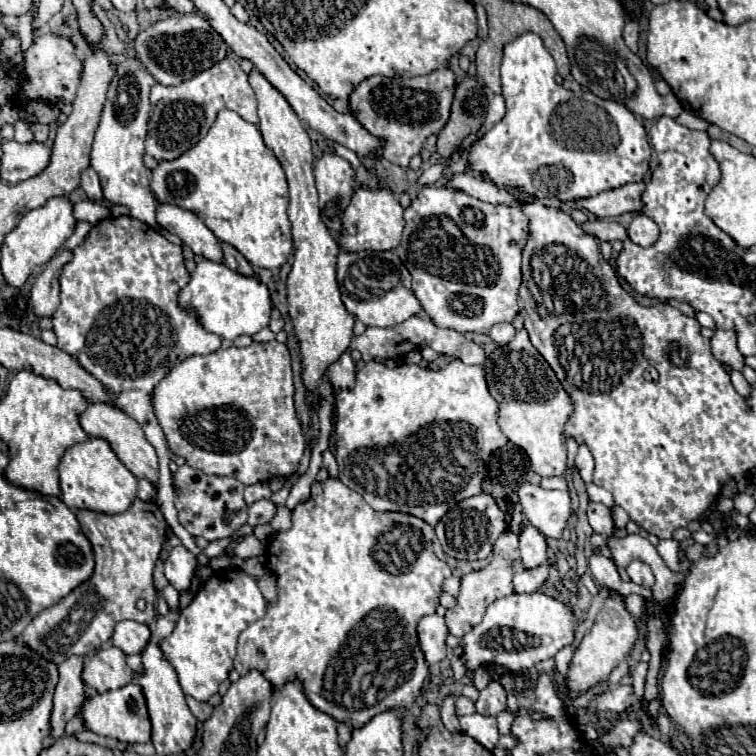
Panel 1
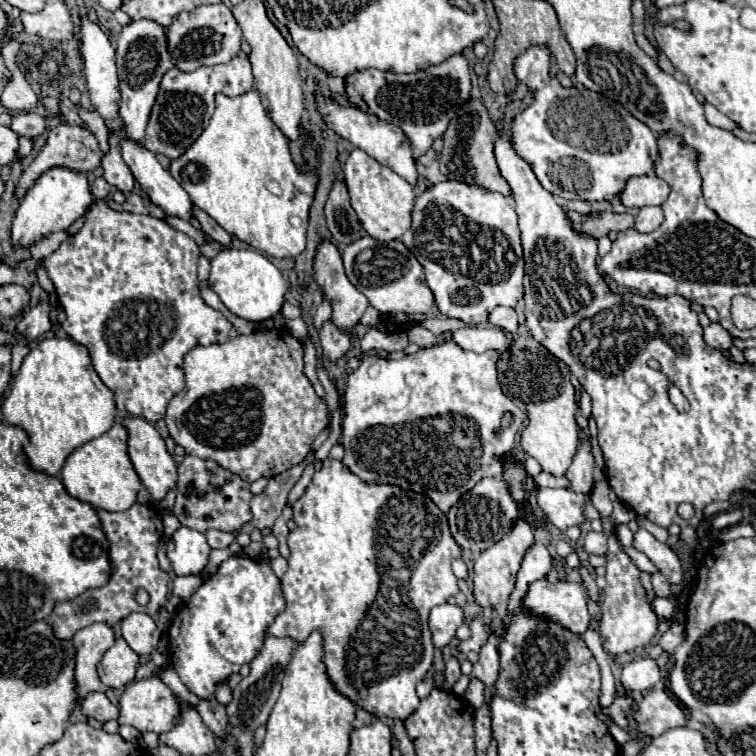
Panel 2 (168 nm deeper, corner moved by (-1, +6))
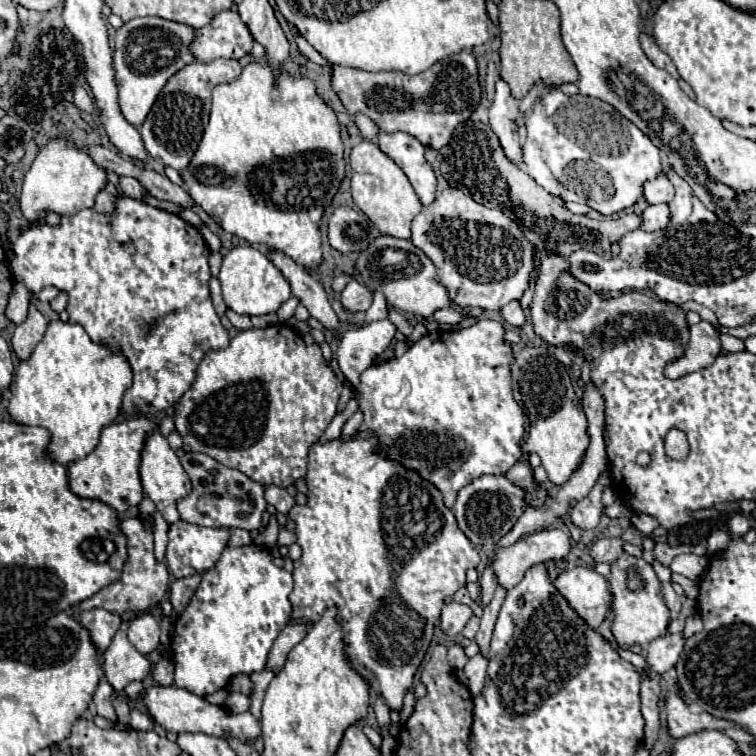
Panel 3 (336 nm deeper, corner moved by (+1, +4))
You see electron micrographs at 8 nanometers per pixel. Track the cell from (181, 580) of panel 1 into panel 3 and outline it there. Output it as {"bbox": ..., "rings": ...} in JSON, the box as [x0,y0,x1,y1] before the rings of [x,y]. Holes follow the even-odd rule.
{"bbox":[168,520,228,578],"rings":[[[178,520],[168,530],[168,568],[176,578],[204,572],[214,566],[226,542],[228,530],[224,528],[200,528]]]}

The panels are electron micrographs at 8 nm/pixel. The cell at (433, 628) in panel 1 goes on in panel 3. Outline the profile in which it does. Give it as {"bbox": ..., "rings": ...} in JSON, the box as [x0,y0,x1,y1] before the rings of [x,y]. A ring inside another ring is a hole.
{"bbox":[440,602,472,636],"rings":[[[450,602],[442,608],[442,614],[440,614],[440,630],[446,634],[446,636],[456,636],[462,632],[464,624],[468,622],[468,618],[472,616],[472,610],[464,604],[458,604],[458,602]]]}

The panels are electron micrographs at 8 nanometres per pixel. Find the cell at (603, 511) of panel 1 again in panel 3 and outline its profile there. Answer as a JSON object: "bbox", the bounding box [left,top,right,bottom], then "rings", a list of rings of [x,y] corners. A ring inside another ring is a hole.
{"bbox":[608,554,670,648],"rings":[[[622,554],[616,562],[610,564],[610,570],[612,570],[612,574],[608,580],[608,588],[612,594],[612,614],[614,614],[612,634],[614,634],[616,642],[626,648],[634,646],[634,644],[646,646],[654,638],[664,636],[668,622],[670,622],[670,614],[662,600],[660,582],[658,582],[652,566],[646,564],[642,558]]]}

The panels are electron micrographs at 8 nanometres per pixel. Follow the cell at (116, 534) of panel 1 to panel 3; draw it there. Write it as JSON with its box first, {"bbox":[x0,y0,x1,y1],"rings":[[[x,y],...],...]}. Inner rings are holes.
{"bbox":[70,516,170,618],"rings":[[[120,516],[120,530],[124,532],[124,536],[128,540],[128,560],[124,562],[124,570],[122,570],[120,580],[112,582],[110,586],[96,592],[92,598],[74,606],[70,616],[78,618],[82,612],[94,610],[94,608],[106,608],[108,612],[118,614],[118,616],[122,616],[126,612],[152,614],[156,610],[156,606],[160,604],[160,600],[164,598],[164,594],[170,586],[170,574],[168,574],[166,564],[158,562],[156,556],[154,556],[154,536],[152,536],[152,532],[146,530],[144,522],[140,518],[134,518],[134,516]]]}

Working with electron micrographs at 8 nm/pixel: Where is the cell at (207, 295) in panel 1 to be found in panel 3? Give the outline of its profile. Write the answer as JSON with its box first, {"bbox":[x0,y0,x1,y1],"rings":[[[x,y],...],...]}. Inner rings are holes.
{"bbox":[218,246,290,316],"rings":[[[236,246],[226,252],[218,274],[224,302],[230,310],[246,316],[262,316],[276,312],[290,298],[290,284],[282,278],[282,272],[256,248]]]}

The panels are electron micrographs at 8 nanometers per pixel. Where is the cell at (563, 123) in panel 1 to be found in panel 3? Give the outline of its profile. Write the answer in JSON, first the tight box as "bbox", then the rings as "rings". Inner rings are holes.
{"bbox":[524,90,662,216],"rings":[[[550,90],[532,114],[526,118],[526,142],[524,142],[524,166],[526,172],[550,194],[560,196],[564,202],[584,202],[596,212],[608,216],[632,206],[642,198],[642,182],[656,178],[662,172],[660,150],[652,140],[626,120],[610,104],[590,96],[566,96],[560,90]]]}

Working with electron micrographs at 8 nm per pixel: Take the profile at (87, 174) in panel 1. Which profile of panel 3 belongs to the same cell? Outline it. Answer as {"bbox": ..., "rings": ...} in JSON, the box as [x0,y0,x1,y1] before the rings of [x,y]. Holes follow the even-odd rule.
{"bbox":[94,190,116,212],"rings":[[[100,190],[96,194],[94,210],[98,210],[98,212],[110,212],[110,210],[114,210],[114,202],[116,202],[116,198],[112,194],[108,194],[106,190]]]}

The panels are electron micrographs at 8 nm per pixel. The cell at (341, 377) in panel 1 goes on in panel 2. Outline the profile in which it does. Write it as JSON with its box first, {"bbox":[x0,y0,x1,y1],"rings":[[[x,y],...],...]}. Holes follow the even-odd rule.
{"bbox":[320,320,350,360],"rings":[[[326,320],[320,328],[320,344],[324,348],[324,356],[330,360],[342,358],[350,348],[350,334],[340,330],[332,320]]]}

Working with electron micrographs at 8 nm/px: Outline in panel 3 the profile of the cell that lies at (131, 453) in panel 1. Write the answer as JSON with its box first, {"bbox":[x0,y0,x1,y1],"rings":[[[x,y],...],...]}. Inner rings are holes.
{"bbox":[140,430,192,524],"rings":[[[154,430],[146,436],[146,442],[144,442],[144,448],[142,448],[142,460],[140,460],[140,478],[142,478],[144,494],[148,498],[152,498],[152,502],[158,506],[158,510],[168,520],[168,524],[178,522],[180,516],[178,516],[178,510],[176,510],[176,500],[188,496],[192,486],[190,486],[188,474],[180,466],[178,456],[174,454],[174,450],[168,446],[168,440],[158,430]]]}

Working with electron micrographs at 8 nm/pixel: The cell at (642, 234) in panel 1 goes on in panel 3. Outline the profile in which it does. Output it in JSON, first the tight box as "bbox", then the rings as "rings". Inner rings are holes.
{"bbox":[642,204,670,232],"rings":[[[656,204],[656,206],[648,206],[642,214],[642,230],[646,232],[654,232],[654,230],[662,230],[662,226],[666,226],[670,218],[668,206],[666,204]]]}

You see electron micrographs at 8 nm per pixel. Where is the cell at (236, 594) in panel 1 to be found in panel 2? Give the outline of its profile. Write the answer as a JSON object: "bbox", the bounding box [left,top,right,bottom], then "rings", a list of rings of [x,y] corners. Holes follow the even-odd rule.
{"bbox":[168,556,286,698],"rings":[[[248,556],[226,558],[218,566],[216,574],[212,574],[192,594],[192,598],[184,602],[184,606],[178,610],[174,622],[168,630],[170,660],[172,660],[176,674],[182,680],[182,684],[196,696],[210,698],[218,684],[222,684],[230,674],[238,672],[242,664],[250,664],[260,654],[268,626],[284,608],[286,608],[286,604],[284,604],[280,580],[268,564],[260,564]]]}

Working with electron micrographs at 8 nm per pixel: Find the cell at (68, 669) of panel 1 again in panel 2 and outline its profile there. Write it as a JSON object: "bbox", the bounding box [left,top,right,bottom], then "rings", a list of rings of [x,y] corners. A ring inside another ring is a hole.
{"bbox":[74,622,116,700],"rings":[[[104,622],[90,624],[74,634],[74,648],[76,648],[76,688],[80,700],[88,692],[106,690],[106,686],[98,678],[98,662],[102,660],[104,652],[114,644],[116,632],[112,626]]]}

